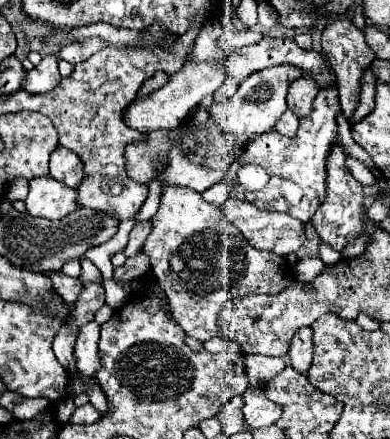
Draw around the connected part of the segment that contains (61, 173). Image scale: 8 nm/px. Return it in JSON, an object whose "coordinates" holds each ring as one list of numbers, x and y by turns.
{"coordinates":[[57,146,53,150,49,168,51,168,51,176,55,180,61,180,63,184,67,184,71,188,77,188,83,178,83,164,81,164,79,156,75,156,73,152,69,152,63,146]]}

